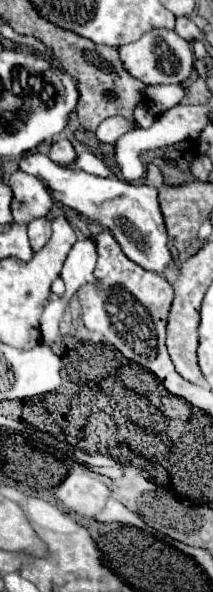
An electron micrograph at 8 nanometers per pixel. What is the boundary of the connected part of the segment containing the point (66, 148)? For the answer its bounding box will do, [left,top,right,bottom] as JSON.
[47,138,77,168]

